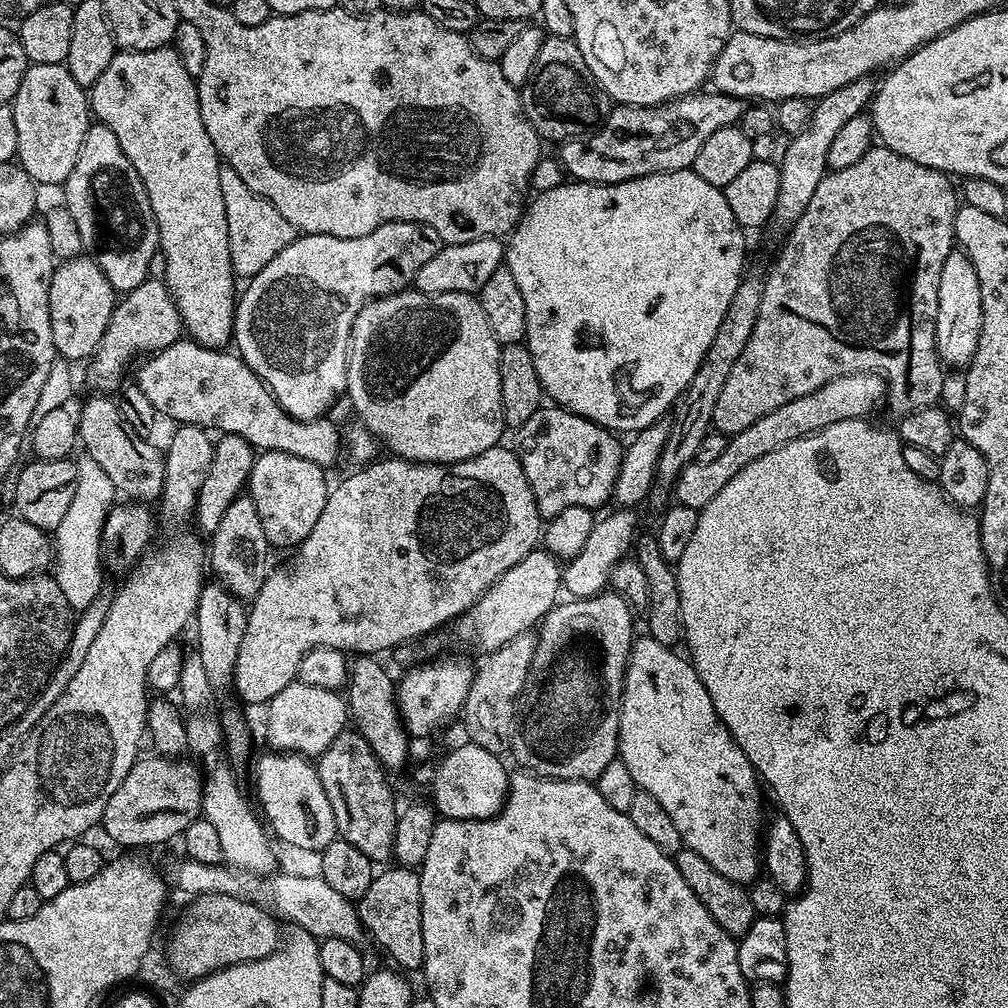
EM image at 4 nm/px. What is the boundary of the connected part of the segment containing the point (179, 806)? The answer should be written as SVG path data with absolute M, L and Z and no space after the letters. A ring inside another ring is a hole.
M151 755L137 759L110 802L106 802L102 829L114 843L121 844L124 850L152 848L175 836L177 839L184 833L186 826L190 826L190 822L202 816L204 781L201 769L195 763L192 765L188 758Z

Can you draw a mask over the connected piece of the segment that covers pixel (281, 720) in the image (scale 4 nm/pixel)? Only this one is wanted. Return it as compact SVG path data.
M293 680L286 690L278 690L266 705L268 717L264 728L268 731L269 749L299 754L305 758L318 758L334 742L339 732L345 731L350 720L348 701L340 692L318 690L318 686L306 686L301 680Z

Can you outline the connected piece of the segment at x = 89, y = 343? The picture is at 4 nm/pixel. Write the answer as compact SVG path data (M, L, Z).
M81 254L73 260L66 260L55 265L50 282L50 330L54 338L57 357L69 362L87 361L96 352L97 346L108 329L108 323L118 303L118 294L110 286L106 274L92 261L91 255Z

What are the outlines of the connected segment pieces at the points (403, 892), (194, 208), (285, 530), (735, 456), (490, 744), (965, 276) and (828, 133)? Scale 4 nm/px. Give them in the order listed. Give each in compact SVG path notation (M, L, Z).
M391 866L385 872L377 871L370 882L370 890L358 902L360 920L369 937L376 939L376 944L393 960L393 965L404 968L423 969L424 947L422 946L422 894L420 893L419 875L411 868Z
M155 48L154 50L142 50L141 52L117 51L116 57L106 66L102 78L94 82L90 89L90 112L99 123L110 126L114 130L126 158L130 158L130 166L138 170L138 178L142 178L142 186L146 190L146 198L150 198L150 210L154 210L154 218L158 226L158 238L160 246L158 251L165 256L166 270L163 281L167 284L170 294L180 311L180 317L184 323L187 335L204 348L223 349L224 344L233 339L236 327L236 306L238 303L237 277L232 271L230 238L227 237L227 220L225 203L222 200L221 183L218 182L219 170L222 165L220 155L216 152L214 142L210 142L210 134L206 134L206 126L202 126L202 110L198 106L198 90L193 76L186 74L186 66L182 66L182 58L178 58L175 48Z
M261 451L253 459L246 492L252 497L262 530L273 549L295 549L314 530L330 491L330 483L324 476L327 476L325 469L306 462L306 458L294 458L294 454Z
M851 372L834 378L826 382L826 386L802 398L796 398L794 402L786 402L786 406L778 406L778 410L770 410L770 414L758 418L758 422L751 426L746 426L746 430L729 436L725 452L714 462L688 464L676 480L675 503L703 510L709 504L710 498L714 498L714 494L718 494L718 490L722 490L726 482L734 480L739 472L744 472L746 466L760 463L762 458L774 454L776 450L782 450L790 442L807 440L816 432L824 432L826 426L831 424L863 421L871 417L868 415L880 403L885 403L885 400L886 380L878 372Z
M531 631L524 632L487 653L483 657L485 660L475 665L472 685L462 709L462 721L471 743L499 756L511 749L512 734L518 723L516 703L519 700L521 703L522 693L529 687L537 643L537 637Z
M954 250L946 258L942 266L942 274L938 278L938 318L936 319L936 352L941 361L949 369L967 369L978 350L978 338L982 334L982 290L978 282L978 270L974 270L974 262L966 253Z
M863 76L830 94L815 101L809 124L800 133L793 135L789 142L786 158L780 166L780 190L776 203L775 223L791 226L810 206L810 198L814 198L814 190L818 190L818 182L828 175L828 155L830 146L834 146L834 137L850 118L861 115L869 107L870 101L876 95L878 84L872 76Z

